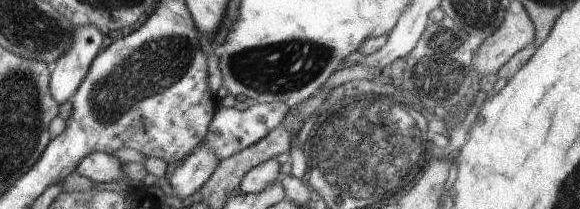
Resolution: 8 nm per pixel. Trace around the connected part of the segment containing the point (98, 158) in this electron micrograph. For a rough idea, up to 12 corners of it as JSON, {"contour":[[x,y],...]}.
{"contour":[[92,152],[74,170],[89,182],[123,178],[121,162]]}

